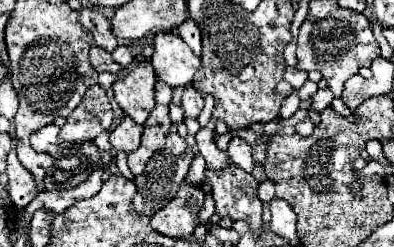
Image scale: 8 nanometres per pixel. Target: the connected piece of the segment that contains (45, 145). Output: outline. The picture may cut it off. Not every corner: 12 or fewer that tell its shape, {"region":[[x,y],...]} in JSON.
{"region":[[57,125],[41,127],[31,135],[31,147],[59,157]]}

